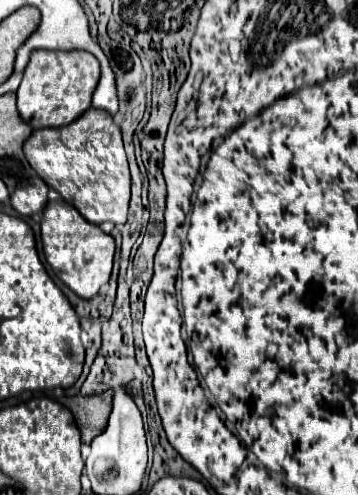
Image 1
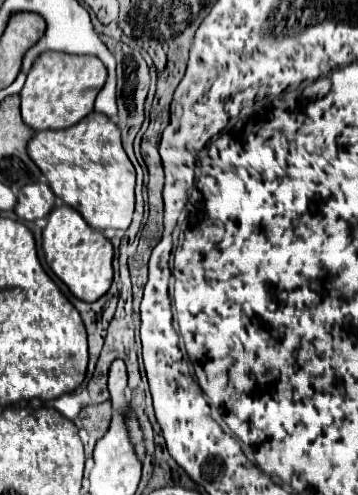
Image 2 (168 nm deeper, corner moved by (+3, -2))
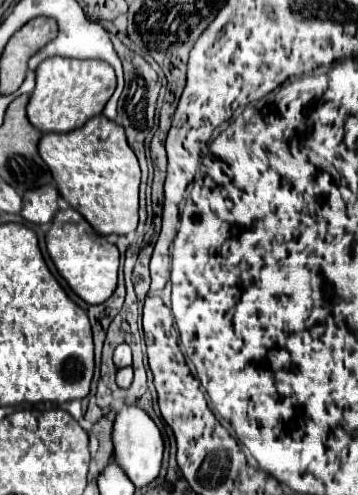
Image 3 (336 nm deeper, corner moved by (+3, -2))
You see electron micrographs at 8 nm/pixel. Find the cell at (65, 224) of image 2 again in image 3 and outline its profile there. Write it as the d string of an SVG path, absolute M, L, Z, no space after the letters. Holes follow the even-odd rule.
M72 207L58 211L52 219L52 227L46 233L46 249L58 269L58 273L66 279L72 291L86 301L88 305L104 303L112 291L116 289L118 279L118 249L114 243L108 243L102 235L98 235L90 223Z

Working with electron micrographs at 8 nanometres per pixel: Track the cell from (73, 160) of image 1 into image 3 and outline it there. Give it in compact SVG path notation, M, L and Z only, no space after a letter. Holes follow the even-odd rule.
M98 115L70 133L42 135L38 153L50 167L58 193L70 203L72 209L82 213L100 235L126 235L136 229L140 167L120 125L104 115Z

